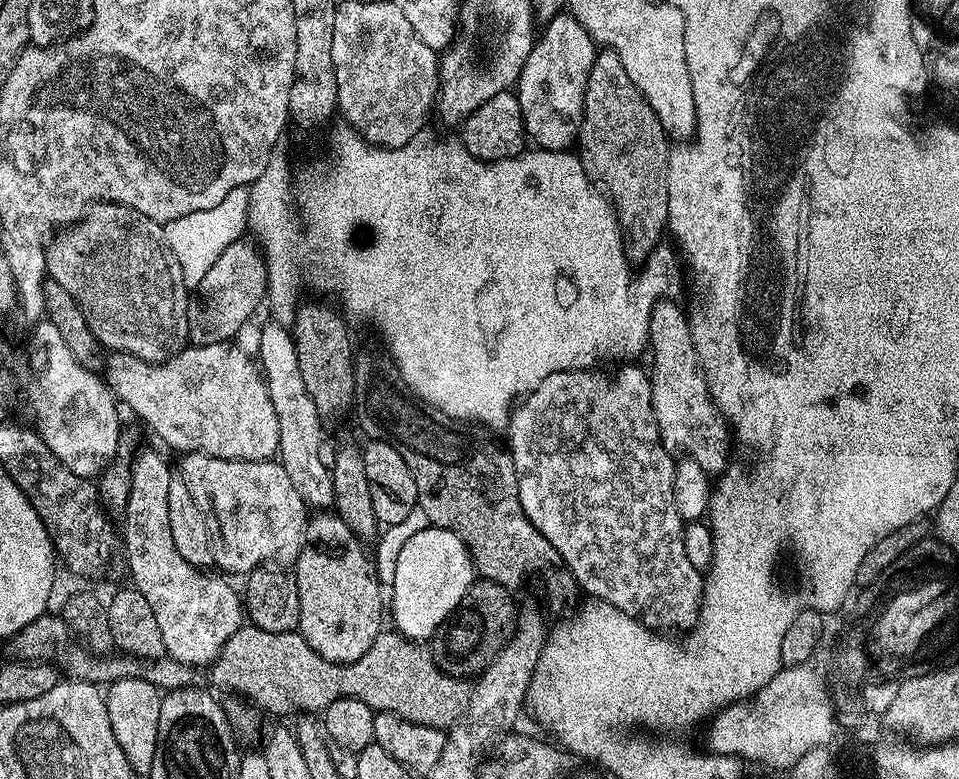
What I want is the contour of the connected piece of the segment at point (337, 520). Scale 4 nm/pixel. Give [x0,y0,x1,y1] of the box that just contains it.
[292,511,386,664]

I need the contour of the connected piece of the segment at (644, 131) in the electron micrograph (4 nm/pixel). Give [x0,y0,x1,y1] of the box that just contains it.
[578,50,670,262]

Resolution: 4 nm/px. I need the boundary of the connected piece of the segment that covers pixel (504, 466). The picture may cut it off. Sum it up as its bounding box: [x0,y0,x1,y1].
[354,351,578,611]

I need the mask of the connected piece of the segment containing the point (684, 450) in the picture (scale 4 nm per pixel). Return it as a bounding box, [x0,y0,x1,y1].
[648,298,730,474]

